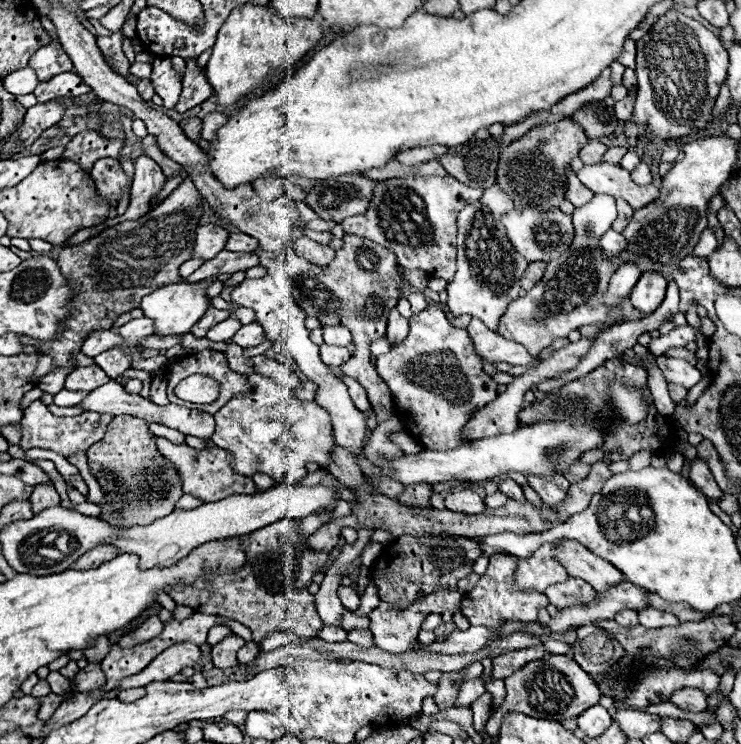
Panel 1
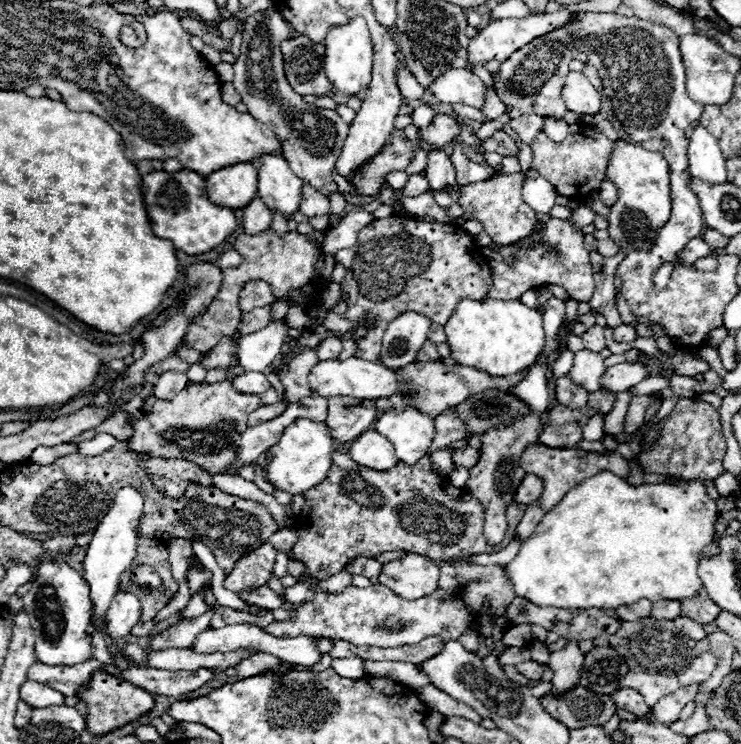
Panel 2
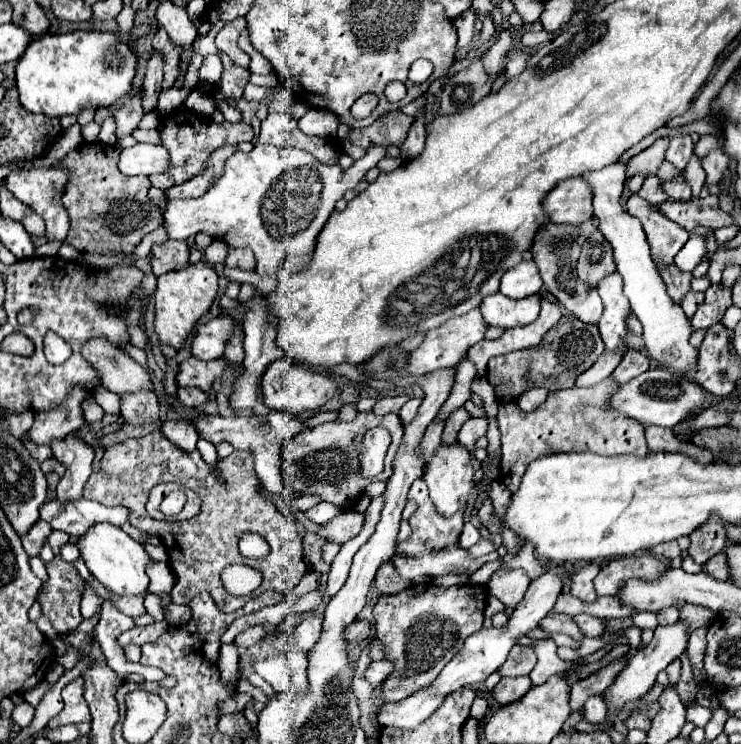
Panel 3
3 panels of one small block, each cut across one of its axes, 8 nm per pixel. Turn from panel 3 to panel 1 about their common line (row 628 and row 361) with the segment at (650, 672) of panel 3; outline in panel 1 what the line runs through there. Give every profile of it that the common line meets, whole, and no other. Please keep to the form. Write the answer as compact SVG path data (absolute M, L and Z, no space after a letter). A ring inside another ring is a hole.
M658 356L656 358L658 368L662 370L666 382L672 384L680 384L684 388L692 388L696 382L700 382L702 374L686 360L682 358L666 358L666 356Z

